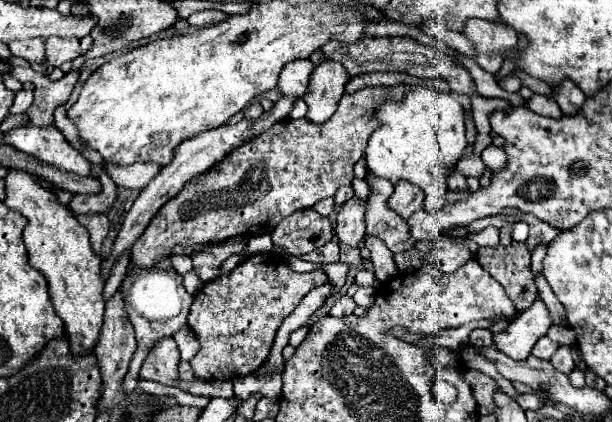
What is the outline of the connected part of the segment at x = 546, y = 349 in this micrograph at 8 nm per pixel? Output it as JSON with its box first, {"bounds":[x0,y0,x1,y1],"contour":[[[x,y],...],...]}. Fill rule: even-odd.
{"bounds":[532,336,560,360],"contour":[[[542,336],[542,338],[540,338],[536,344],[534,344],[534,350],[532,350],[532,354],[534,354],[536,358],[550,360],[550,358],[552,358],[552,354],[558,350],[558,346],[560,346],[560,344],[552,342],[548,336]]]}

